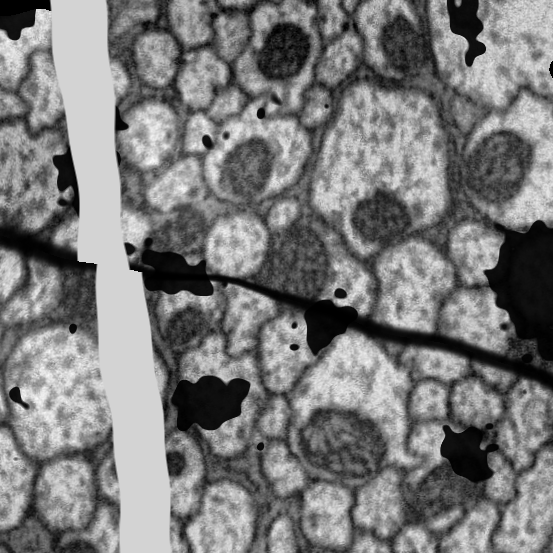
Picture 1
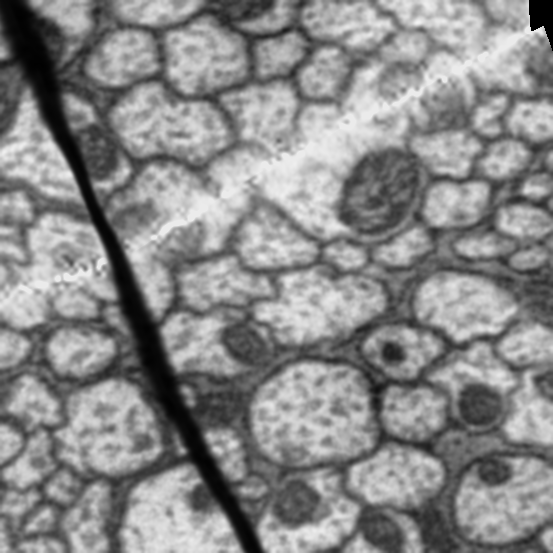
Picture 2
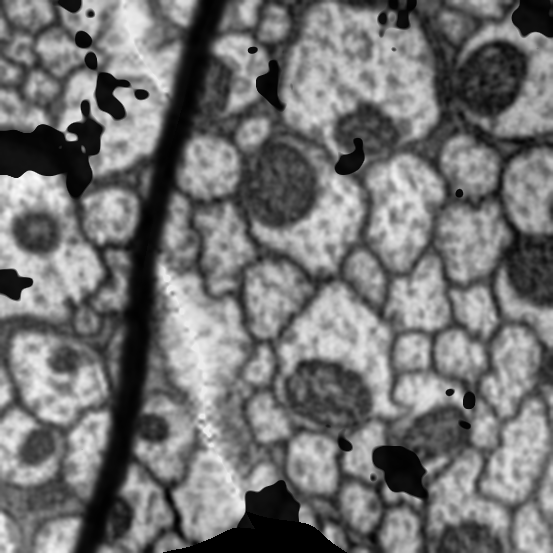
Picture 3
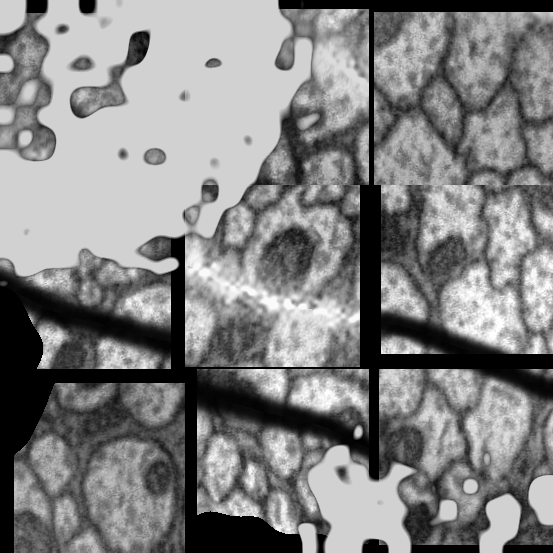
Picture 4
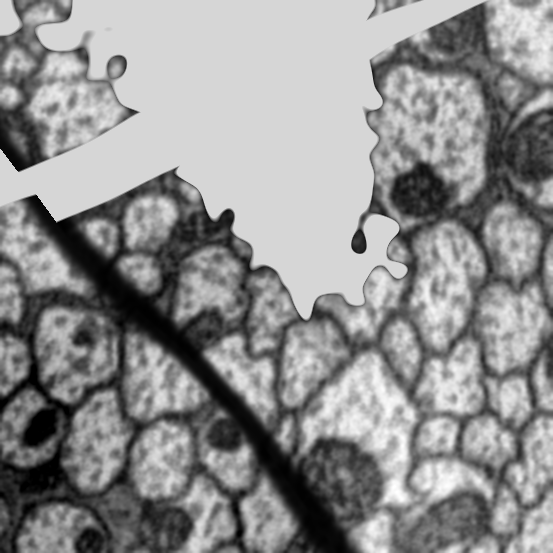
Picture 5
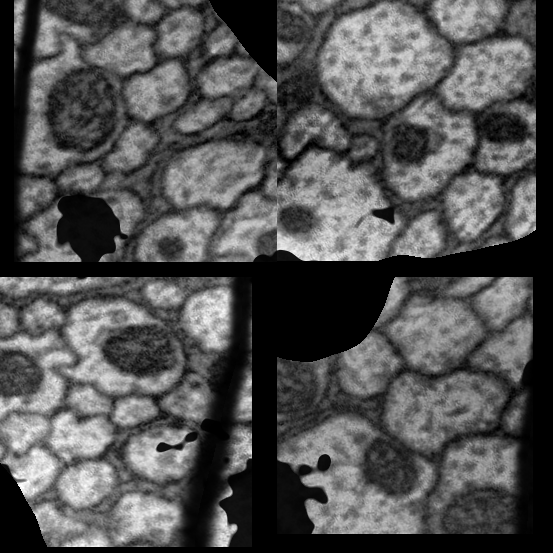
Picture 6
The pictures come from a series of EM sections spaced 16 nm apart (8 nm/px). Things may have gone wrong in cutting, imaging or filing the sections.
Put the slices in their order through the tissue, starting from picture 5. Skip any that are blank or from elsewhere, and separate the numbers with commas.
5, 3, 4, 1, 6, 2

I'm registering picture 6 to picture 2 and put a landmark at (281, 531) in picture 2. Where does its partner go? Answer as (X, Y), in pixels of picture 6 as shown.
(411, 174)

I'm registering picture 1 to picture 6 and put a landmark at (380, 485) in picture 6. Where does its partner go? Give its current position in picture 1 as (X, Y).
(369, 200)

